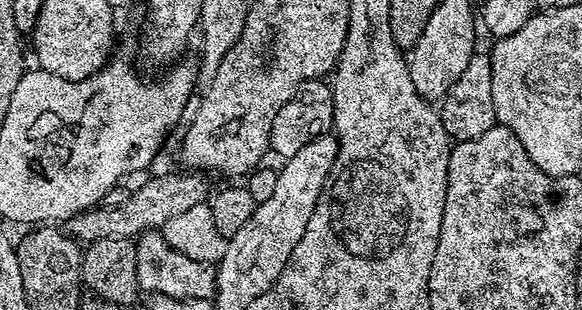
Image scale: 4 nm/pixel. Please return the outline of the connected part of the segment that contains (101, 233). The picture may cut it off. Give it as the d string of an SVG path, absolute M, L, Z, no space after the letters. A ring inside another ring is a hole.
M176 173L169 177L156 177L146 182L141 189L134 190L132 197L126 198L117 209L87 209L85 213L79 213L66 222L67 232L77 243L108 243L113 239L136 239L141 233L163 230L170 219L178 219L195 205L203 205L209 200L206 182L199 181L196 175L184 176L188 177L179 177Z

